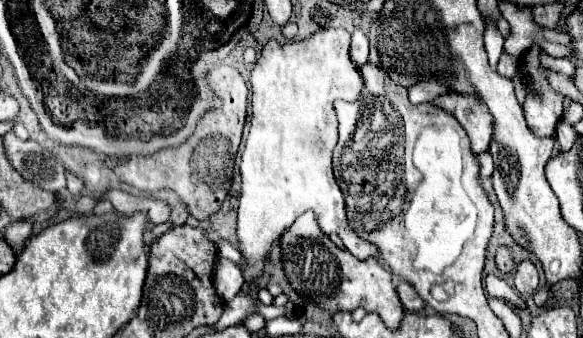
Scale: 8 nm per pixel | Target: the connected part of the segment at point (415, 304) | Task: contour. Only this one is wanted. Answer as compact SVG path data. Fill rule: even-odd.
M400 282L400 284L396 286L396 292L398 292L400 302L402 302L402 306L404 306L406 310L414 310L414 312L418 312L418 310L424 308L424 300L416 294L416 290L414 290L410 284Z

